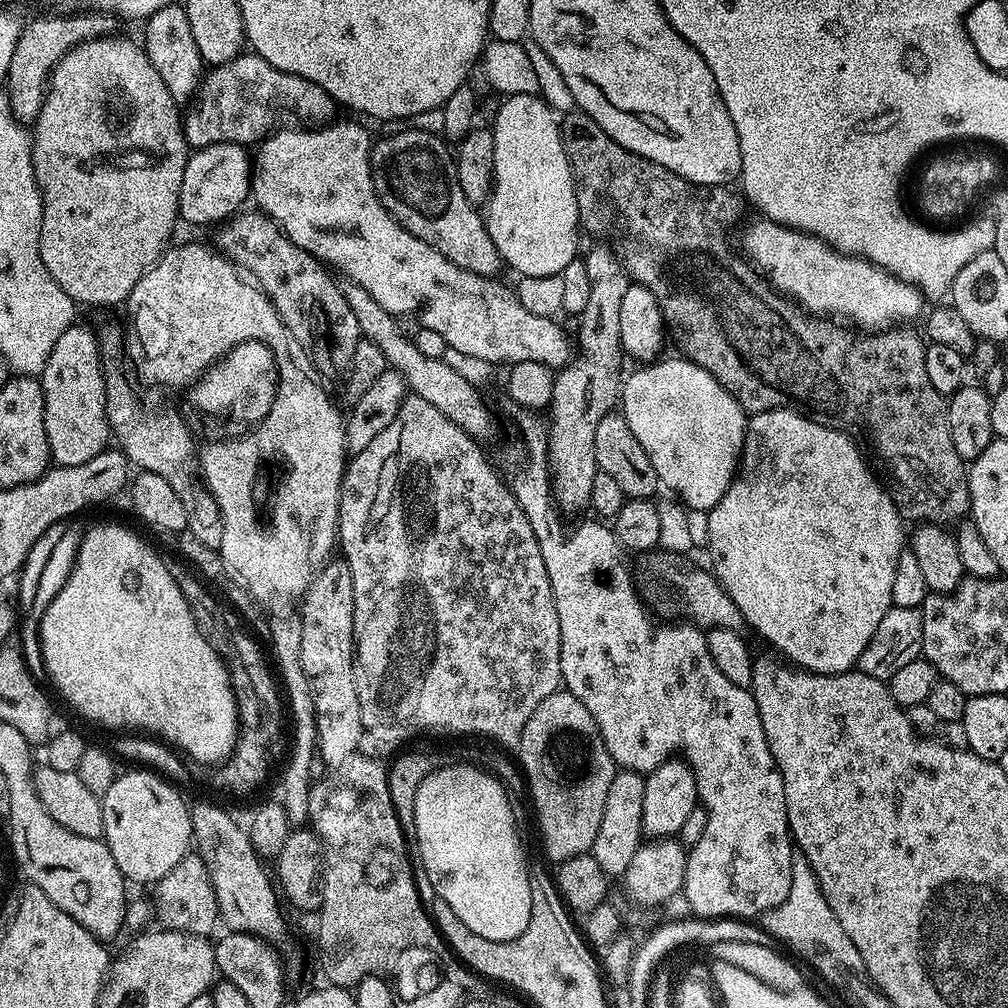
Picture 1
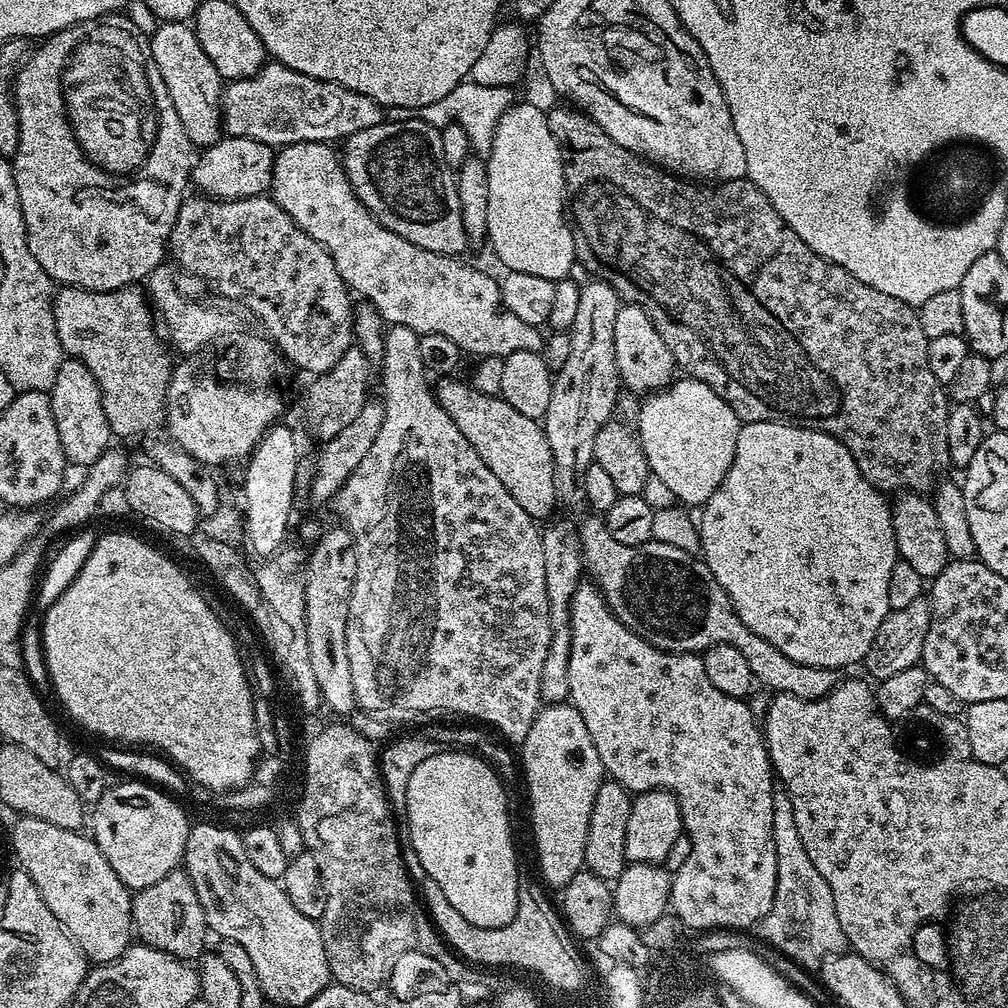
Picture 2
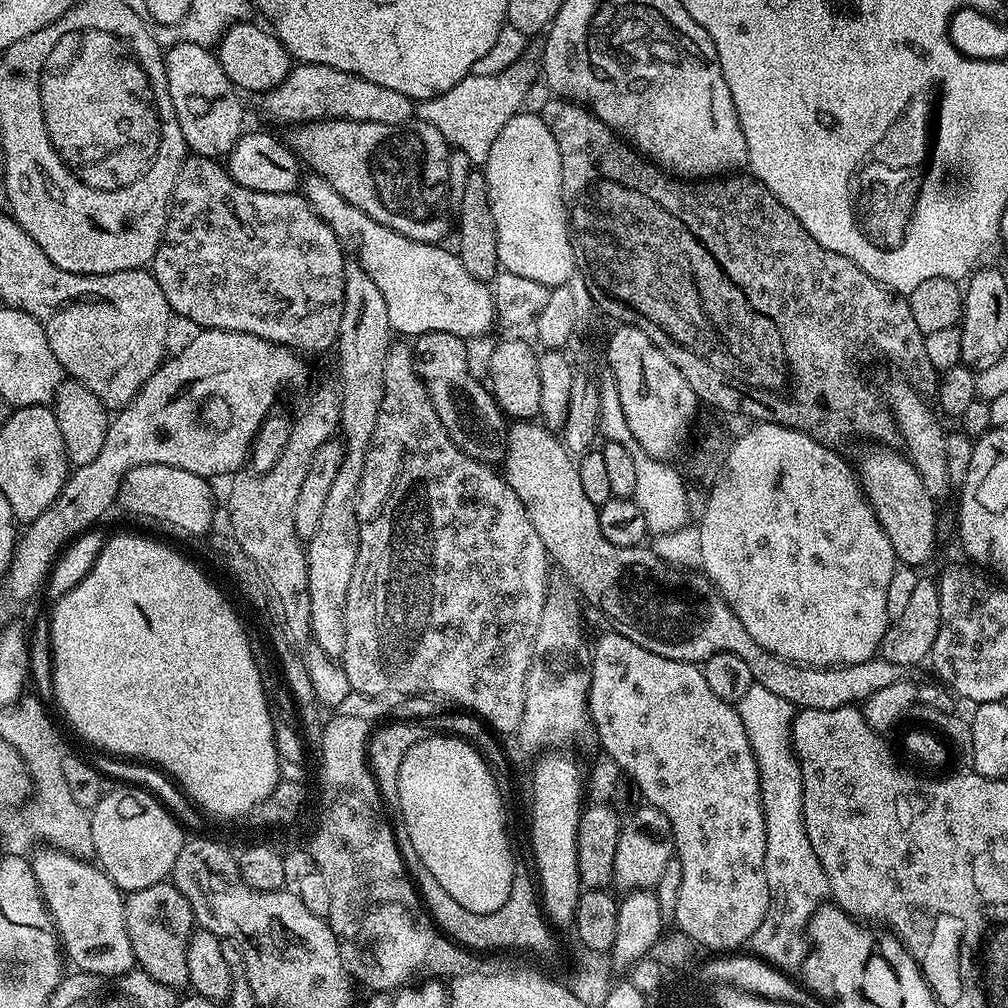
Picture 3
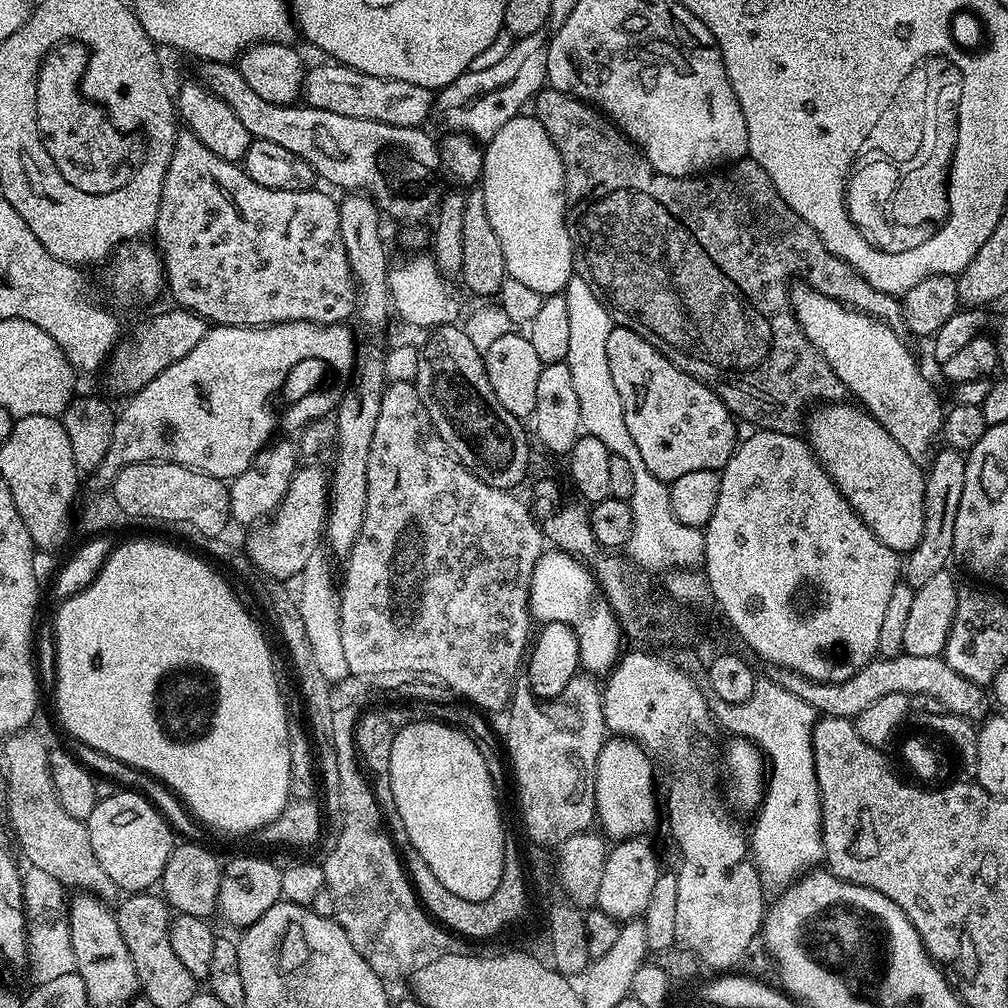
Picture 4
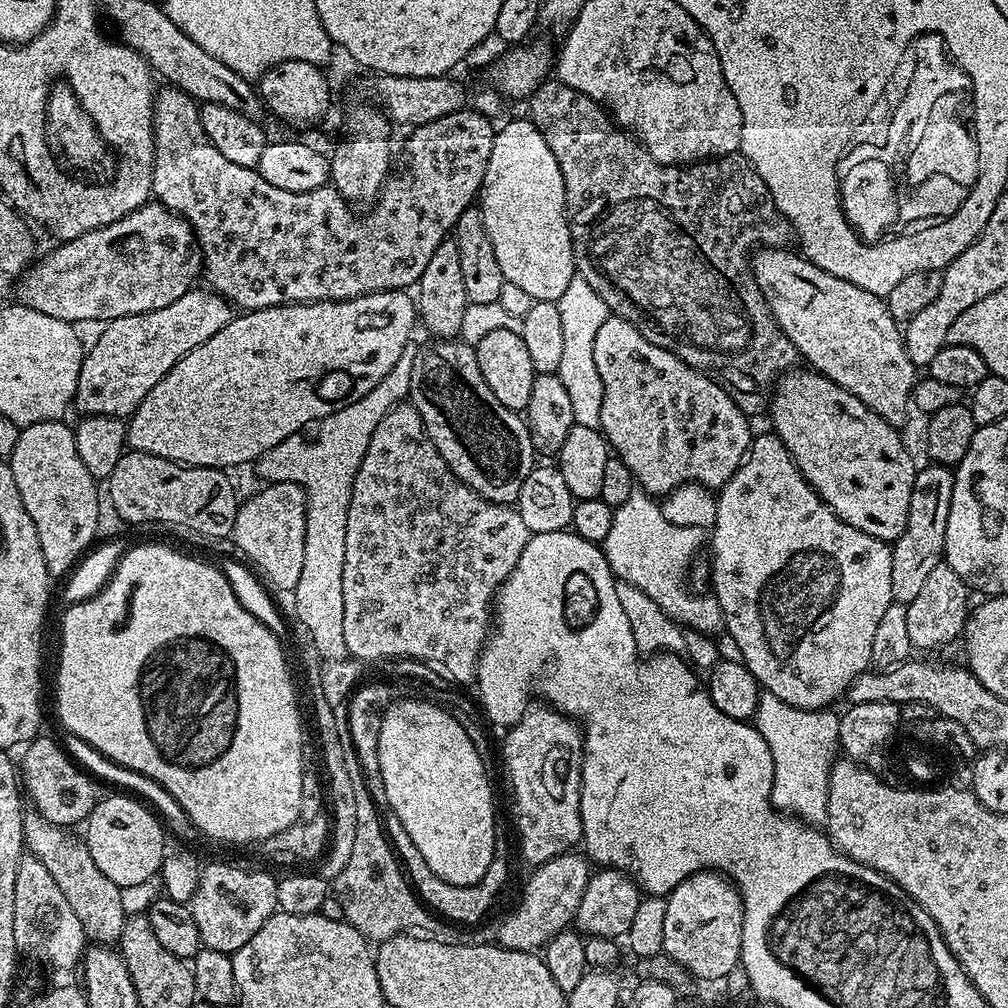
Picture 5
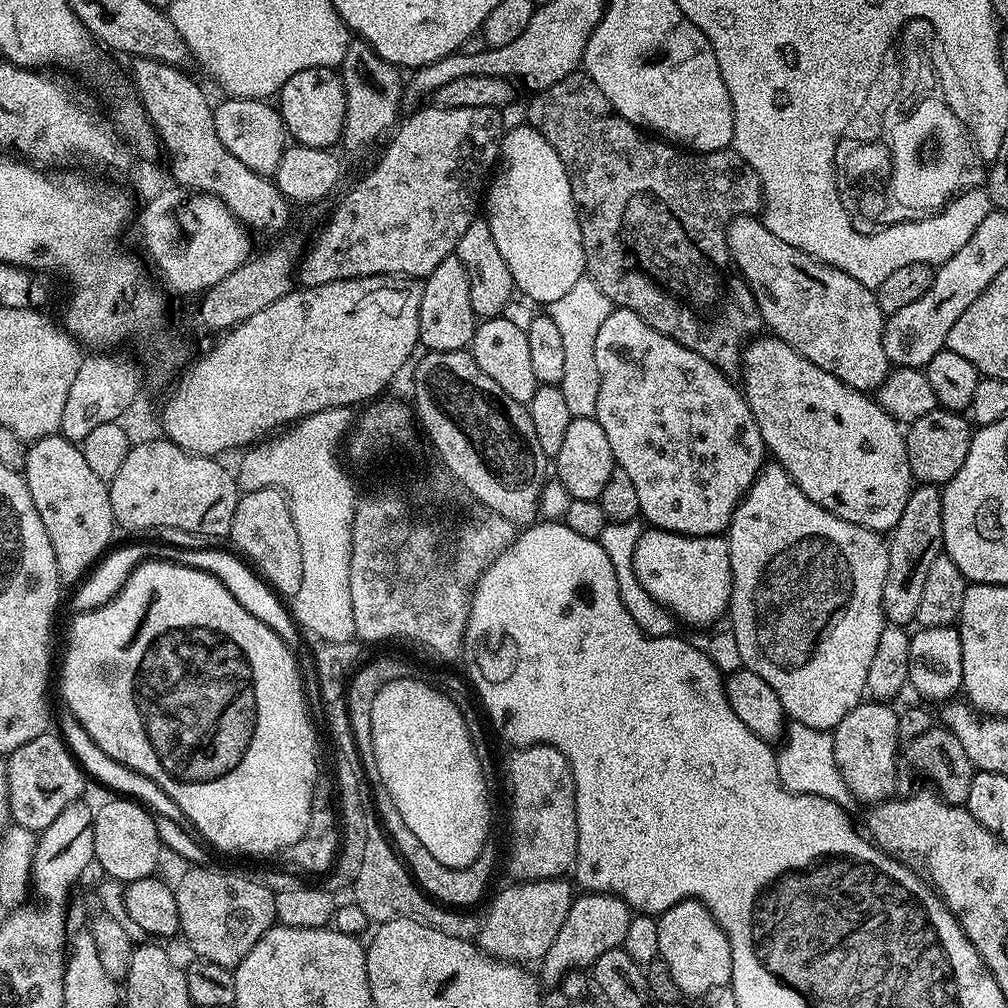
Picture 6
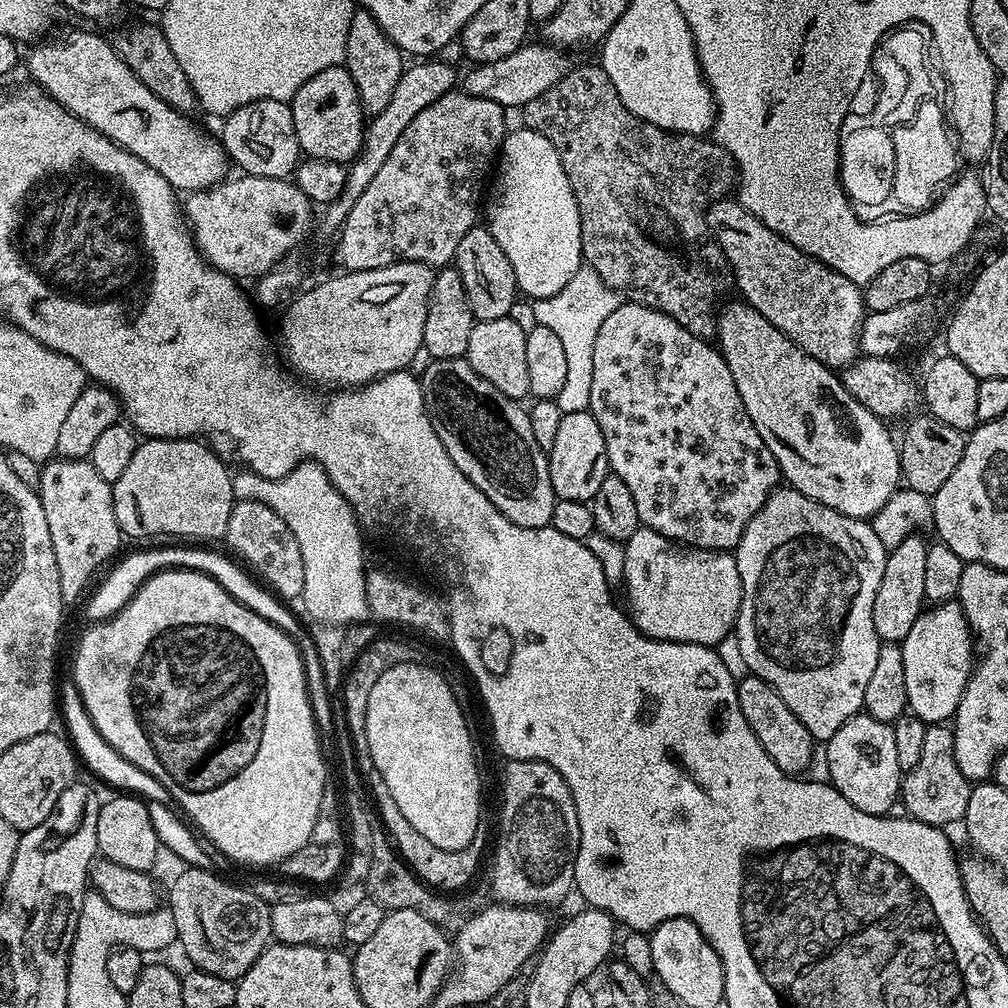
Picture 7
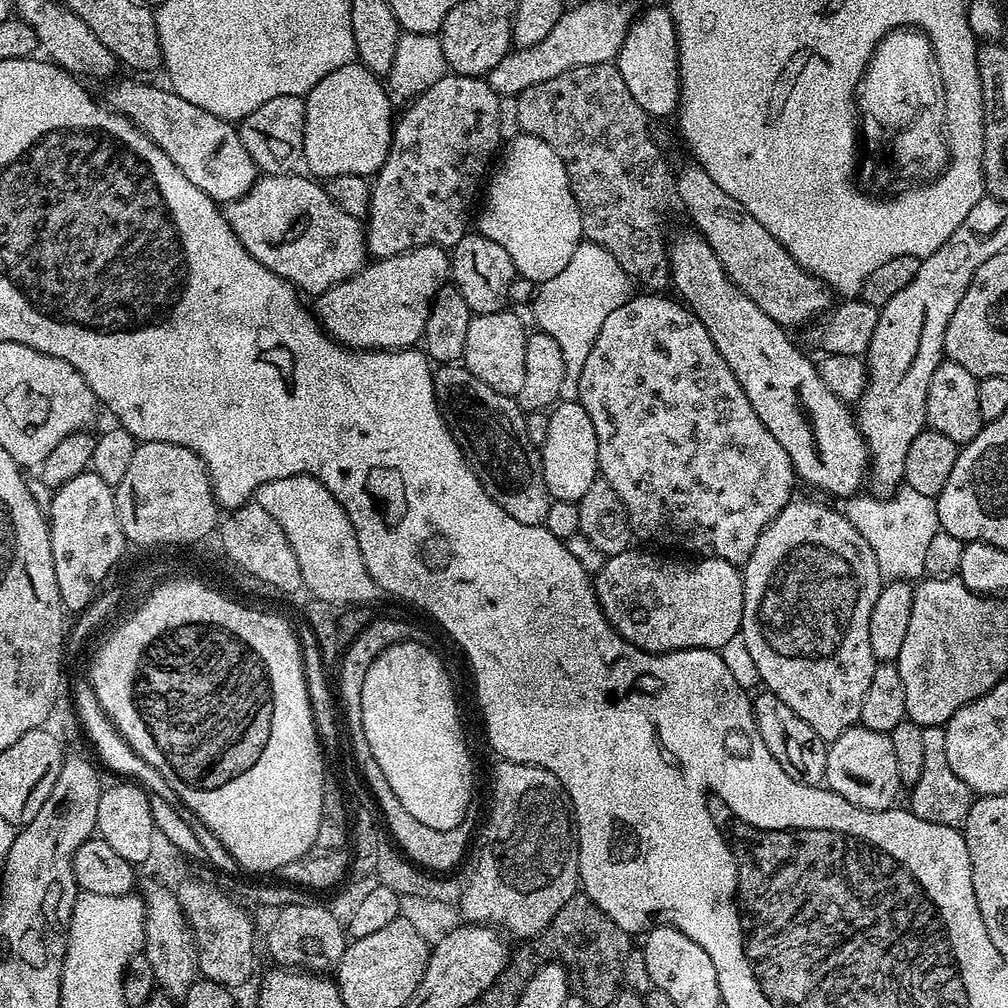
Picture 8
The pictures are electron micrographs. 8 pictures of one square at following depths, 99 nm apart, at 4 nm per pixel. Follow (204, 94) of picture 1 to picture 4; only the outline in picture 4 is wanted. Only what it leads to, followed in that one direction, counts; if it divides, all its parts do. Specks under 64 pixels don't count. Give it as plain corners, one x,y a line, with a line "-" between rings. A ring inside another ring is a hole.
324,63
328,64
307,69
302,93
307,107
330,110
334,114
346,114
346,118
377,120
390,126
407,128
419,128
425,123
423,120
428,115
433,115
433,89
414,86
414,82
374,78
374,74
362,74
358,70
347,68
345,64

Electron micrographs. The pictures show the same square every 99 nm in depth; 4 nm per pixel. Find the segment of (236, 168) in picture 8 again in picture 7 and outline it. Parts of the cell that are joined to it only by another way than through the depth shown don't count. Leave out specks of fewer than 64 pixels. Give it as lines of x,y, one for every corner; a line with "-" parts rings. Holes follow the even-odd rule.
68,32
49,44
40,43
44,42
33,43
33,48
28,52
28,72
33,76
29,77
79,120
85,120
94,130
98,130
130,154
142,158
142,162
146,162
148,166
154,166
154,170
158,170
162,178
166,178
173,190
184,194
200,192
203,188
212,188
221,183
229,175
230,161
219,139
213,133
211,136
196,128
191,115
162,102
162,98
158,98
158,94
150,90
150,86
143,84
134,70
126,66
126,62
122,62
107,39
103,40
96,32

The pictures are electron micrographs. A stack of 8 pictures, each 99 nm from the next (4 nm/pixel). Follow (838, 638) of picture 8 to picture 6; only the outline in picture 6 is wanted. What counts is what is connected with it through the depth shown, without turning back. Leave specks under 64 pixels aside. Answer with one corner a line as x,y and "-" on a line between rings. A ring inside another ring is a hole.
775,462
765,463
756,481
732,512
732,520
728,523
726,533
728,549
730,550
730,570
732,571
732,601
728,603
728,612
732,616
730,631
738,642
740,663
745,668
754,670
758,678
763,678
770,685
770,690
778,694
778,702
782,702
784,715
789,721
802,726
814,726
814,730
832,732
861,704
866,696
866,674
870,674
870,661
874,659
874,649
878,647
878,634
886,626
884,611
882,610
882,586
886,586
886,570
888,569
888,545
882,539
881,533
871,532
854,522
846,522
830,510
810,502
806,494
792,479
780,464

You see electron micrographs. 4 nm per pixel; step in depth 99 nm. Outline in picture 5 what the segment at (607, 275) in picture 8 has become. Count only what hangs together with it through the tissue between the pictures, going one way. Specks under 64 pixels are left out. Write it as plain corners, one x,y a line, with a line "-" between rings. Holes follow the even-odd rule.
579,274
572,275
570,286
566,286
558,303
562,314
563,335
562,366
558,375
562,384
566,386
567,393
570,394
575,423
599,428
604,387
598,374
598,366
594,366
594,338
597,337
602,322
606,322
610,309
600,294
594,290
594,286
590,286
590,282
586,282
586,278
582,278

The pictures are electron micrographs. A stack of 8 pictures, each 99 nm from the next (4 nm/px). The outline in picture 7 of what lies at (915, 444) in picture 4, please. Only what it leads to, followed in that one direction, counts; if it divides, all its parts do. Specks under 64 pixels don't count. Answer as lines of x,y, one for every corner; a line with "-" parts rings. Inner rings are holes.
725,198
708,205
706,213
712,237
718,242
725,260
728,262
731,275
736,275
736,284
740,287
743,299
762,318
769,320
782,334
786,334
810,358
822,362
827,368
843,370
857,359
860,349
860,329
864,322
866,309
861,285
850,282
842,274
833,272
813,256
800,252
798,246
786,242
786,238
770,230
758,217
750,214
739,199

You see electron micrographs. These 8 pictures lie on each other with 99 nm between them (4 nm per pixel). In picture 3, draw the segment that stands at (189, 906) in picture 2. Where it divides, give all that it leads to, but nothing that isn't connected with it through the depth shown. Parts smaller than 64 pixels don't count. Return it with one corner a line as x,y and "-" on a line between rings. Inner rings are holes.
171,882
146,886
146,890
125,895
124,922
139,971
162,982
162,986
167,988
187,989
186,950
194,931
191,899

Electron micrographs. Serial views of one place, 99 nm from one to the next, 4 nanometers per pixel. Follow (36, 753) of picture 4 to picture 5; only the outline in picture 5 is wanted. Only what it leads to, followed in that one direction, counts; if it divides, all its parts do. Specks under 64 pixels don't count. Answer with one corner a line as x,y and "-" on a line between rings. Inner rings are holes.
35,810
25,811
24,814
24,842
27,851
36,856
56,883
58,888
66,894
71,909
78,914
82,922
82,930
85,931
87,939
100,946
112,946
119,941
122,934
122,926
126,919
124,912
125,893
90,858
88,845
84,843
79,835
71,836
67,827
50,822
42,818

